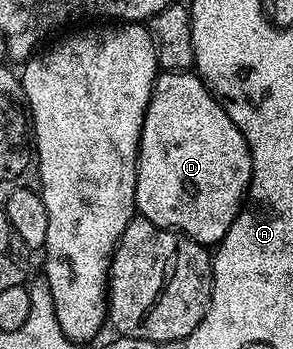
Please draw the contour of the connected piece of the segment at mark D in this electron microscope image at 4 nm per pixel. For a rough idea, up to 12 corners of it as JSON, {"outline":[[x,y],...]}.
{"outline":[[158,73],[137,214],[206,248],[249,193],[251,152],[196,73]]}

